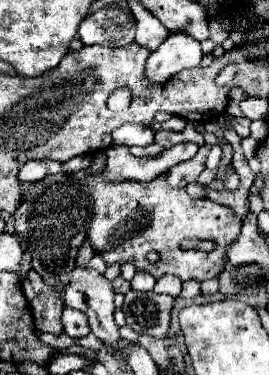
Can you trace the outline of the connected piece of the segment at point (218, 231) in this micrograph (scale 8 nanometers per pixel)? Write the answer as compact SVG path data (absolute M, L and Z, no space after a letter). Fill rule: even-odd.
M90 174L88 186L94 198L94 218L88 228L88 240L108 266L134 262L136 272L148 272L156 280L164 274L174 274L182 282L204 282L222 272L222 264L226 264L226 244L236 240L242 226L242 220L230 206L208 198L194 200L184 188L172 188L164 174L152 182L108 182L102 180L100 174ZM186 238L210 240L214 248L210 252L182 250L180 240ZM150 252L158 252L158 258L146 258Z

